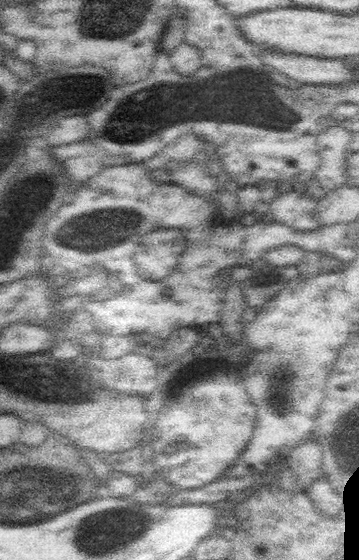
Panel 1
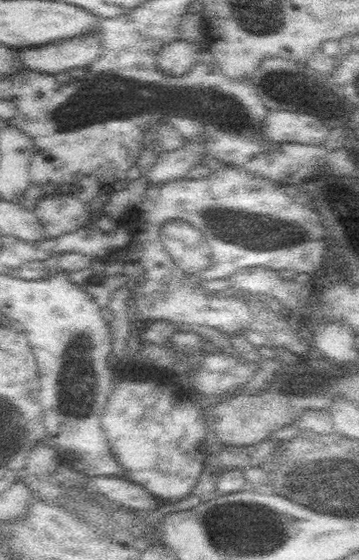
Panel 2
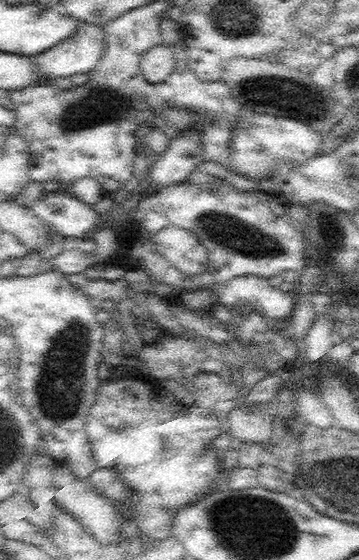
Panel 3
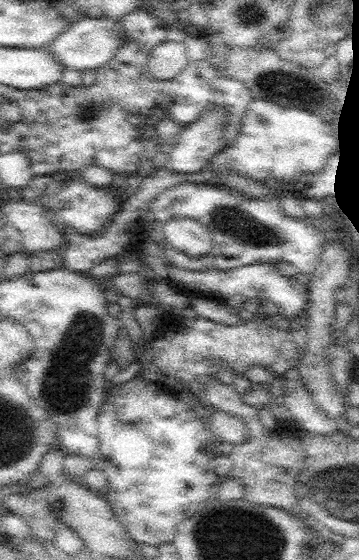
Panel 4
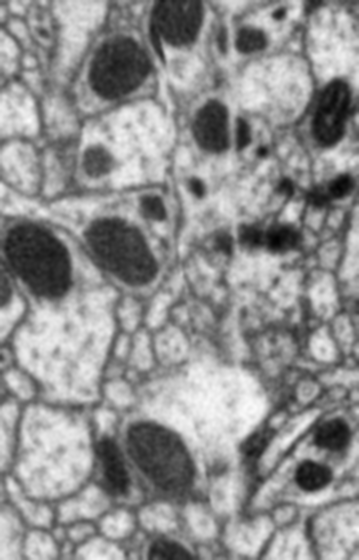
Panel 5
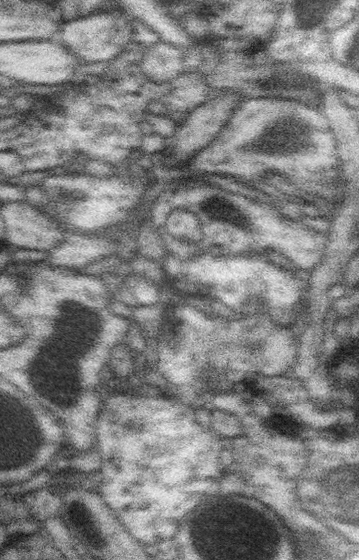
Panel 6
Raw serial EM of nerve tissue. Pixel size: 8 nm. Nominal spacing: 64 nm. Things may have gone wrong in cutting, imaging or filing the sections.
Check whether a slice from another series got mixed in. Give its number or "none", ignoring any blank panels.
5

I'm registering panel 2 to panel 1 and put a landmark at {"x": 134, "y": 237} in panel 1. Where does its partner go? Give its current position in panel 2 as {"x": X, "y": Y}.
{"x": 210, "y": 235}

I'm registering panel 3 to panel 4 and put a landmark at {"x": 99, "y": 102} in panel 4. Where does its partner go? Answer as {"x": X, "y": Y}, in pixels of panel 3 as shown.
{"x": 92, "y": 105}

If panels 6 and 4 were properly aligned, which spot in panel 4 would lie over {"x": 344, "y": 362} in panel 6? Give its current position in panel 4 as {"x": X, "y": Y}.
{"x": 351, "y": 367}

